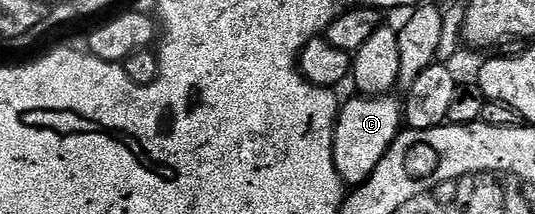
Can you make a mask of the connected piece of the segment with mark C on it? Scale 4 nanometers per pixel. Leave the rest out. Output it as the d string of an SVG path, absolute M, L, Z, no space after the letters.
M391 94L375 97L355 97L341 106L336 117L336 132L332 156L340 174L340 180L355 189L366 182L374 173L378 161L390 149L390 145L402 130L402 103Z

